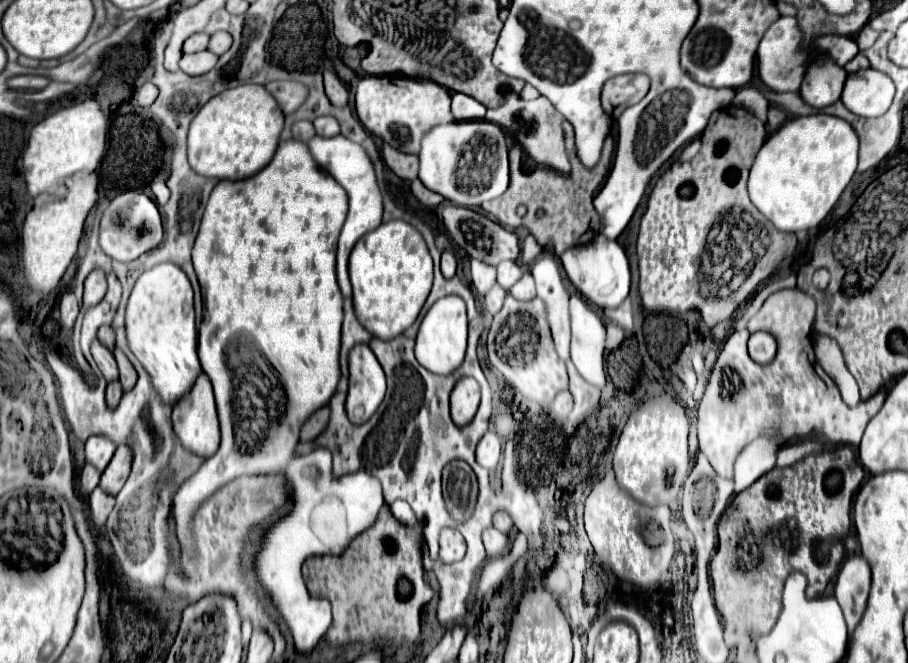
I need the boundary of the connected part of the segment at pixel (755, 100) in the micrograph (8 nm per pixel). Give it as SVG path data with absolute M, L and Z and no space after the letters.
M744 86L744 88L736 90L734 104L738 104L738 106L750 110L756 118L760 118L760 120L766 122L768 100L766 100L766 96L764 96L760 90L756 90L756 88L752 88L752 86Z

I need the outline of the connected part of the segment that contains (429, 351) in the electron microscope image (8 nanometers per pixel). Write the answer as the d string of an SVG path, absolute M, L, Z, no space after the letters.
M446 296L434 302L434 306L426 312L418 338L416 338L416 360L434 374L452 374L464 360L466 352L466 304L460 296Z

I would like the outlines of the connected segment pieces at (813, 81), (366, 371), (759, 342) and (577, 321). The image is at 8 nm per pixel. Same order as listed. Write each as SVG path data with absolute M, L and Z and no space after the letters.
M830 60L814 62L806 72L800 96L814 108L826 108L840 100L846 76L846 70L832 64Z
M358 344L350 350L350 390L346 412L352 424L364 424L384 400L386 380L380 362L368 344Z
M754 332L748 340L748 352L752 360L756 360L758 364L772 362L776 354L776 346L778 342L770 332Z
M582 294L570 296L572 362L578 372L604 372L606 328Z

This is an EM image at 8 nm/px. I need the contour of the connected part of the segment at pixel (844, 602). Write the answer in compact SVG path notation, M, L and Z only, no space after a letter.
M852 554L840 568L834 596L844 610L848 632L852 634L862 618L870 592L870 566L862 554Z

